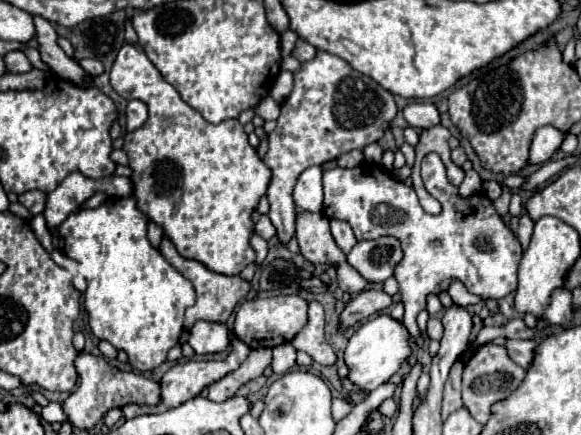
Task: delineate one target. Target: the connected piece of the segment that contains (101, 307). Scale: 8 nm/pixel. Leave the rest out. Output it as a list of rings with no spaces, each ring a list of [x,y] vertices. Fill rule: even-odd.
[[[106,198],[98,208],[74,210],[58,226],[58,232],[66,242],[66,256],[80,264],[80,270],[88,282],[84,292],[84,308],[88,312],[88,322],[94,336],[108,340],[118,350],[124,350],[132,368],[140,372],[154,370],[166,360],[168,350],[178,344],[178,338],[184,330],[184,310],[196,302],[194,286],[148,242],[146,226],[148,220],[136,208],[134,198]]]

